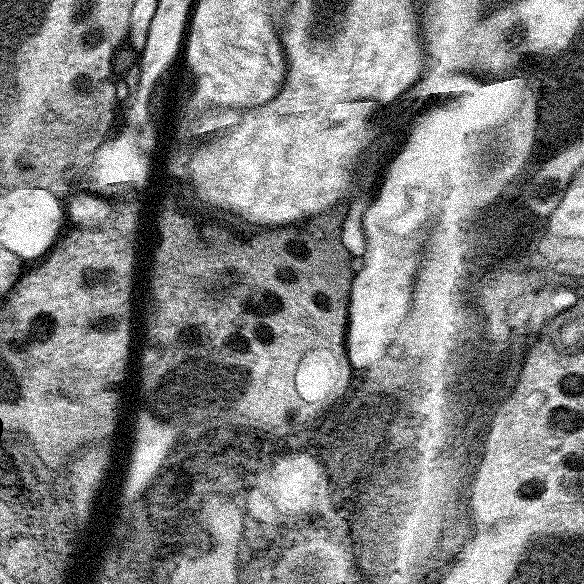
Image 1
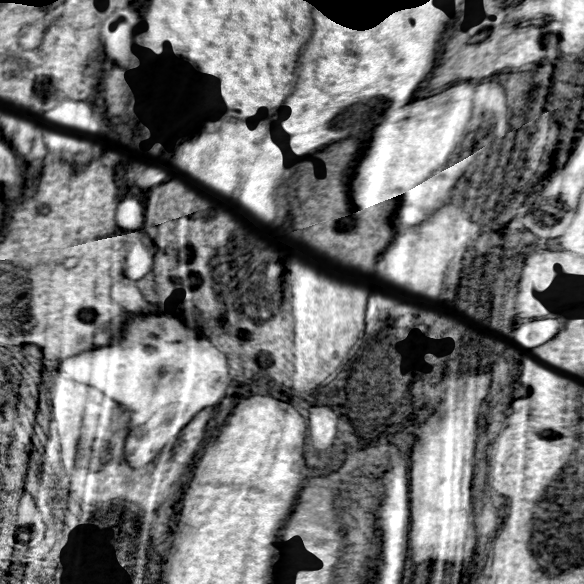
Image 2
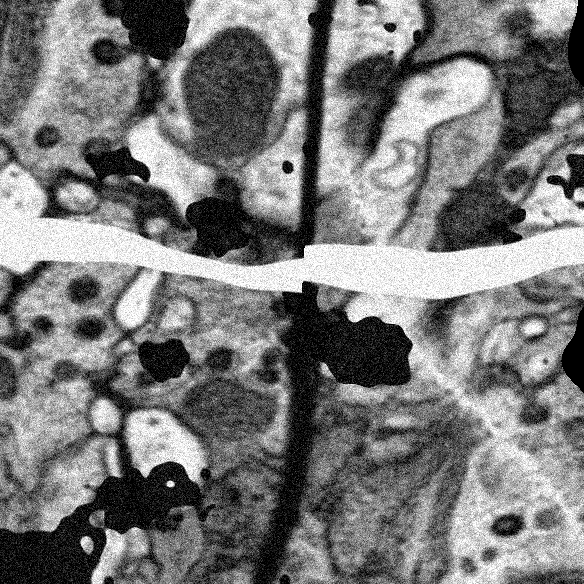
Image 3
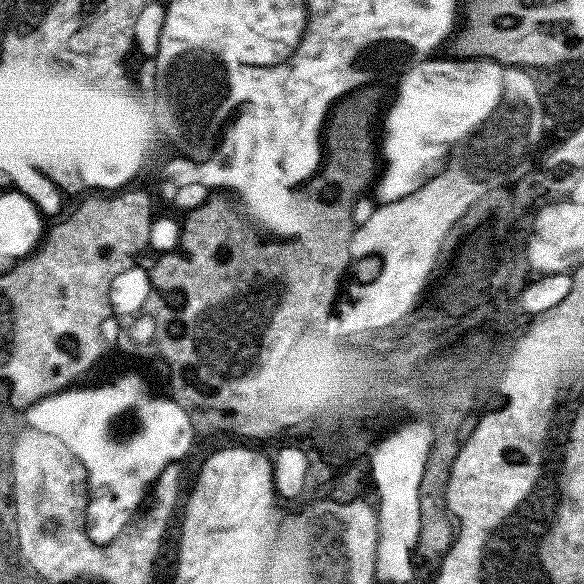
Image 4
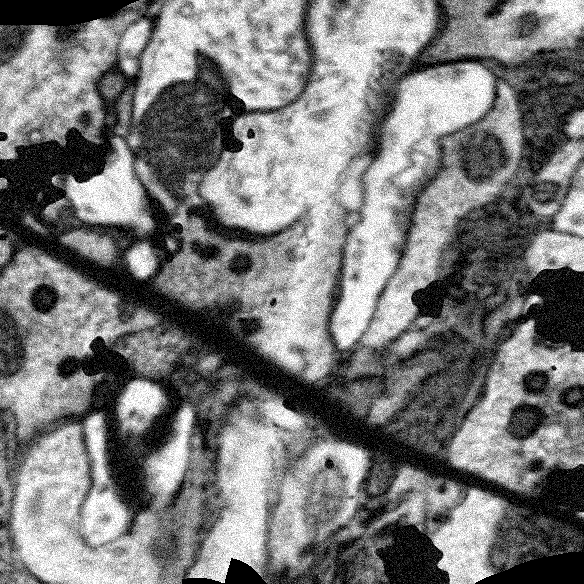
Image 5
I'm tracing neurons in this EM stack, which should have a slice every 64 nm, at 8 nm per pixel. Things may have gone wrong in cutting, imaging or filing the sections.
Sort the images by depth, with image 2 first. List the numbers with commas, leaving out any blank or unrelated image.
2, 4, 5, 1, 3

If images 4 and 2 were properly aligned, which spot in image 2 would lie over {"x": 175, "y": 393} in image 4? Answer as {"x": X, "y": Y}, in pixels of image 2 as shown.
{"x": 211, "y": 342}

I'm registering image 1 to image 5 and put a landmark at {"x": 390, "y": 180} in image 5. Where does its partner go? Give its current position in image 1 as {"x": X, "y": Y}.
{"x": 390, "y": 226}

